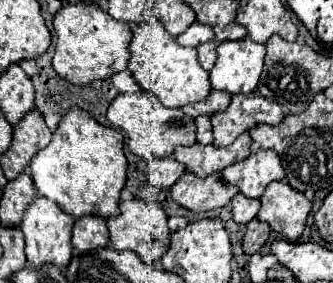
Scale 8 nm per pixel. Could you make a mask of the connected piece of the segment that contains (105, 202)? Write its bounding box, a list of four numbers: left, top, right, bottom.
[30,108,128,218]

